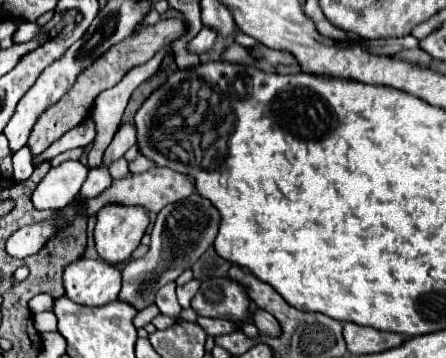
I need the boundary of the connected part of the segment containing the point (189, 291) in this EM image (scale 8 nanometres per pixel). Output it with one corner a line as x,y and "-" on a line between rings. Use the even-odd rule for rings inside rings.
193,278
193,280
189,280
187,284
177,286
177,300
179,300
181,308
189,308
191,298
193,298
193,296
195,296
195,292
199,290
199,284
201,284
201,280

